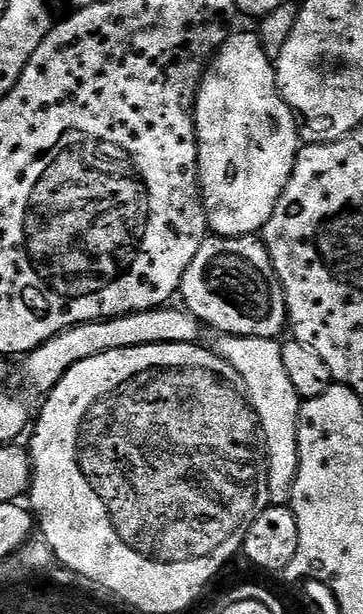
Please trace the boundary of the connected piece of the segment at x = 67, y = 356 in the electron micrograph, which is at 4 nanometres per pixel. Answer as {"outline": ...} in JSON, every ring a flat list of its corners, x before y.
{"outline":[[171,309,134,311,132,315,118,315,115,319,95,319,91,323,79,323,75,327,70,327,69,330,63,331,60,335,54,335,49,341,42,343,36,351,32,351,30,355,26,356,27,375,40,387,40,392,46,393,57,385,57,381,61,377,65,377,65,373,70,367,77,365,77,361,97,357,97,353,109,353,113,349,125,349,146,343,199,343,201,339,199,337,199,330,201,330,199,320,186,309,167,310]]}

